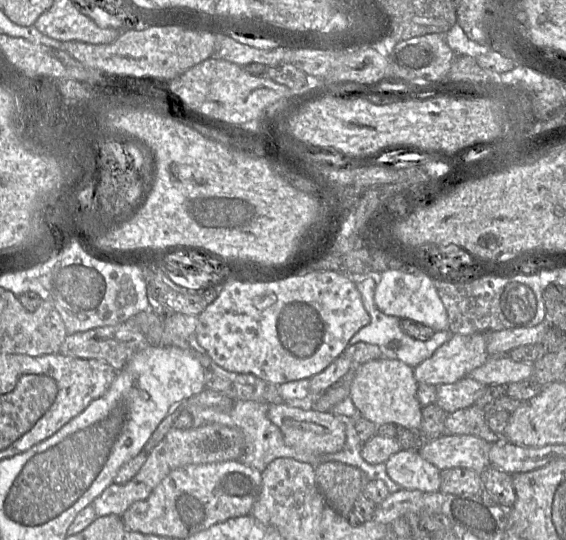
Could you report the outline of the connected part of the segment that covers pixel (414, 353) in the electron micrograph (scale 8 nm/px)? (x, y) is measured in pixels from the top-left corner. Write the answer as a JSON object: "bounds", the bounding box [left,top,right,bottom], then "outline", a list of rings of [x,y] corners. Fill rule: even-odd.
{"bounds":[349,278,453,368],"outline":[[[366,278],[361,282],[356,282],[356,287],[361,294],[364,308],[370,315],[370,322],[368,325],[361,328],[351,339],[349,345],[354,345],[359,342],[377,345],[380,348],[381,355],[387,359],[397,359],[405,364],[415,368],[427,358],[431,357],[435,351],[447,342],[453,335],[450,330],[435,332],[427,341],[416,340],[407,335],[401,327],[400,319],[394,316],[389,316],[381,312],[374,301],[376,290],[376,280],[373,278]]]}

